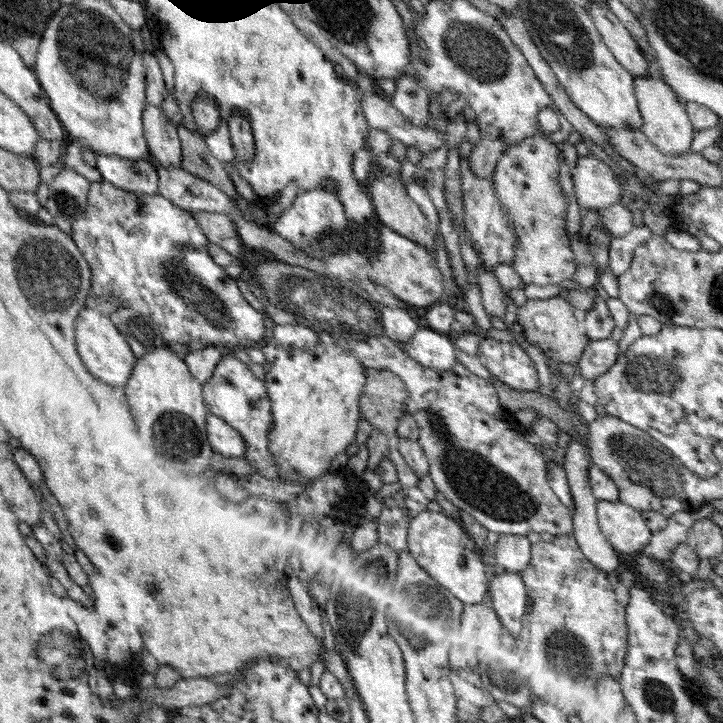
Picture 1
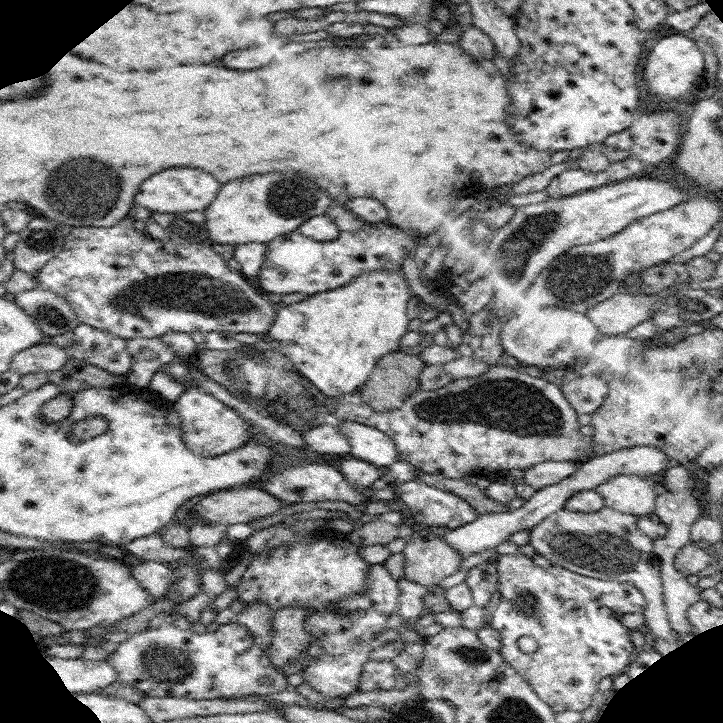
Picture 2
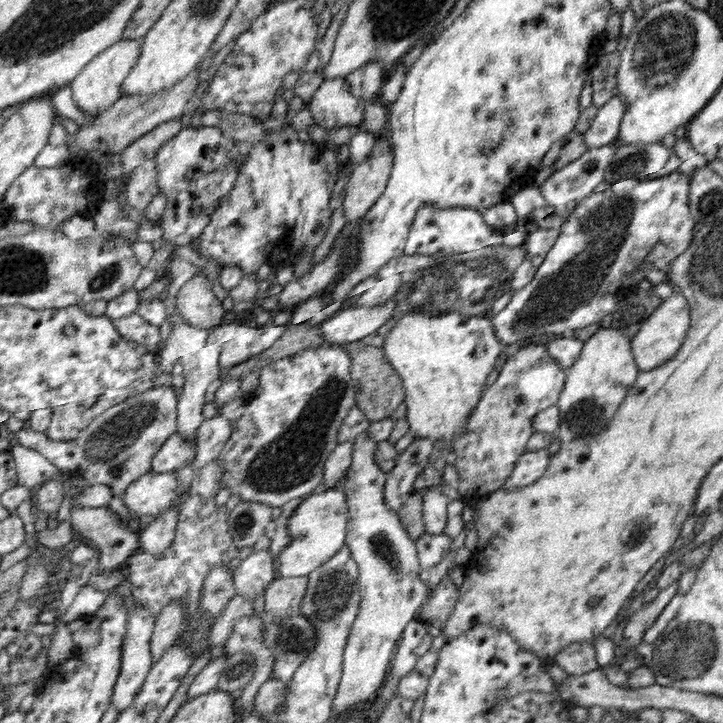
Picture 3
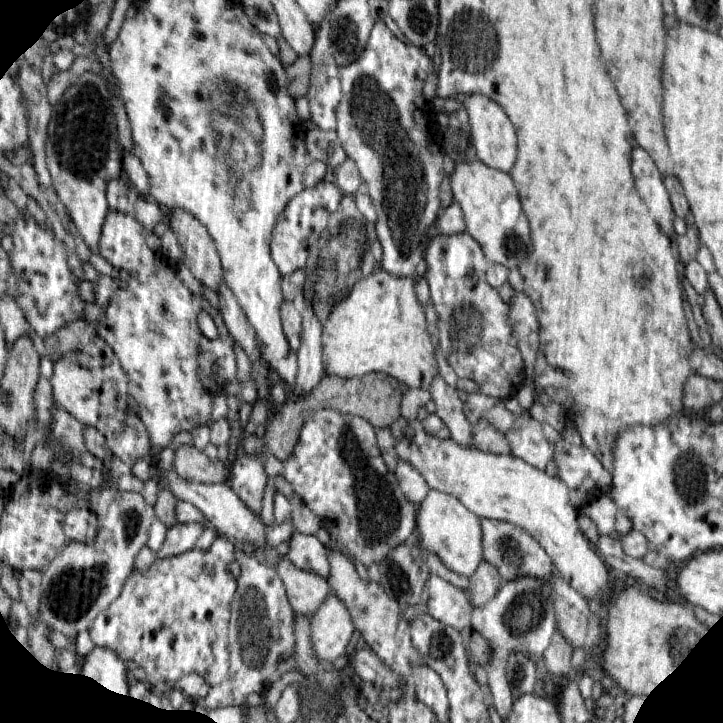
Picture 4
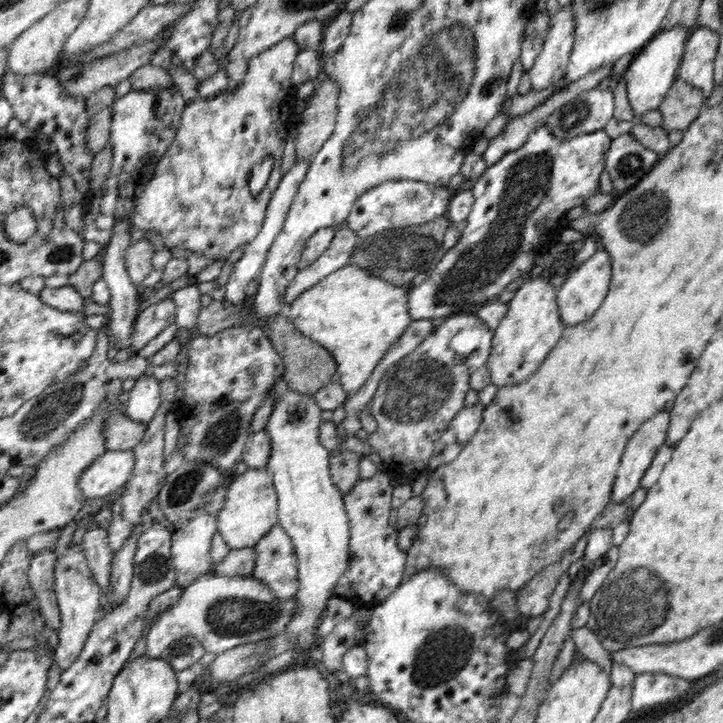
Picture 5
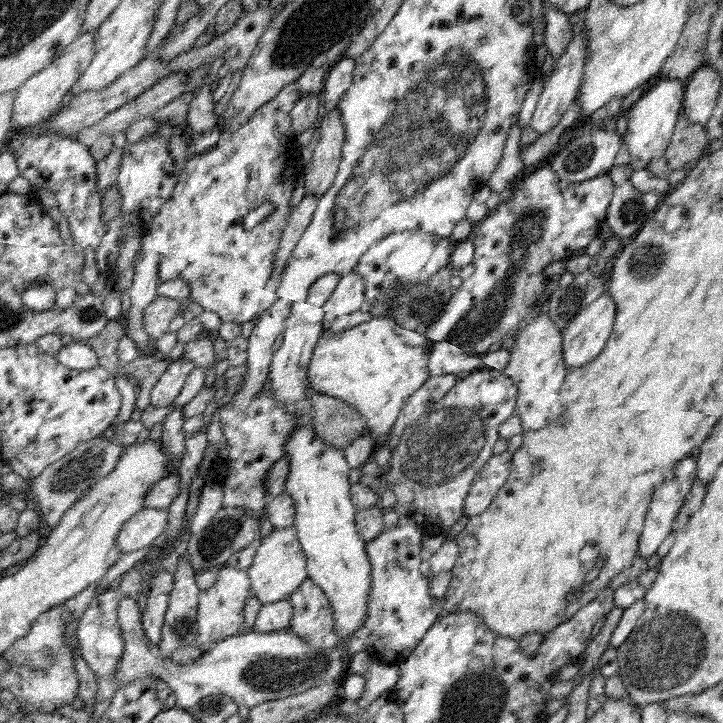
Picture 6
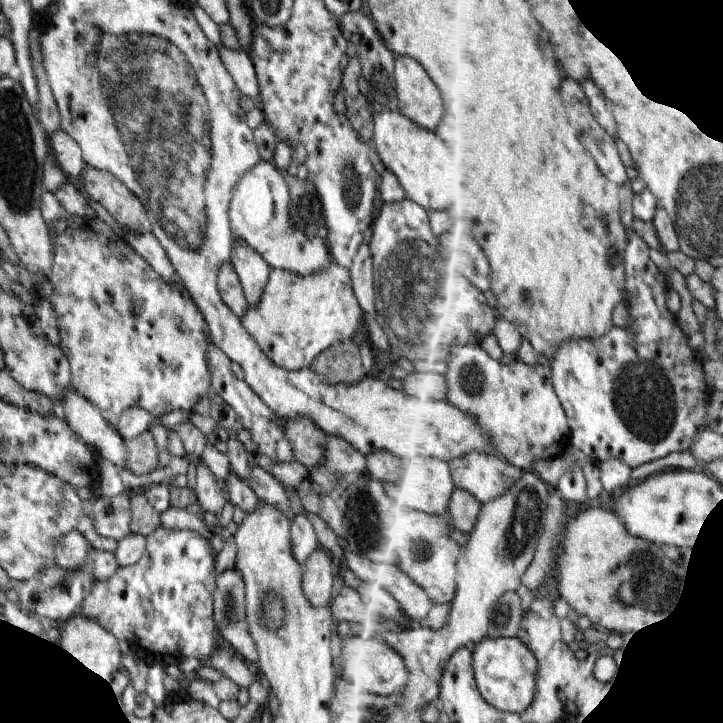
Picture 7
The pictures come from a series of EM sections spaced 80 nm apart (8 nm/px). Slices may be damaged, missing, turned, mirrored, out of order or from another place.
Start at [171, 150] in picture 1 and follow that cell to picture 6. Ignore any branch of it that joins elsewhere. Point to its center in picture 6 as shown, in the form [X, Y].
[560, 91]

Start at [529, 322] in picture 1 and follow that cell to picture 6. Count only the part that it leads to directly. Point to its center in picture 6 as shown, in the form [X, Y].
[157, 319]

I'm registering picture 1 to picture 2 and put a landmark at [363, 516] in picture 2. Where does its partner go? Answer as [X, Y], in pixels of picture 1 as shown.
[477, 299]

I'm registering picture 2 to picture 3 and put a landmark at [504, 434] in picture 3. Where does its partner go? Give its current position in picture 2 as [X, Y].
[353, 252]

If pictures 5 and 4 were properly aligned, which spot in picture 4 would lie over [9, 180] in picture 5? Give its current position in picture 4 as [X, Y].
[45, 515]

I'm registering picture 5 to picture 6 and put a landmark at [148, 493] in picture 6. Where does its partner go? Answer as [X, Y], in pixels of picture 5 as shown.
[121, 435]

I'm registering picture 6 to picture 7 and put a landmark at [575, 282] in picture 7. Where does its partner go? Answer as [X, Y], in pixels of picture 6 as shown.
[531, 579]

